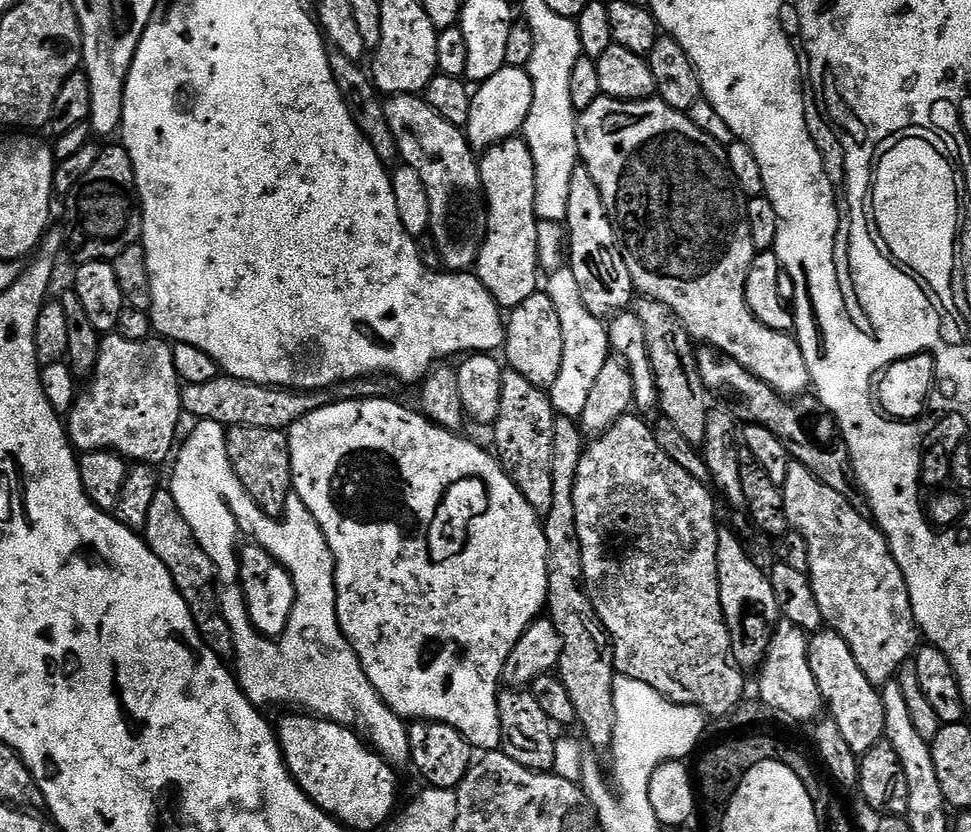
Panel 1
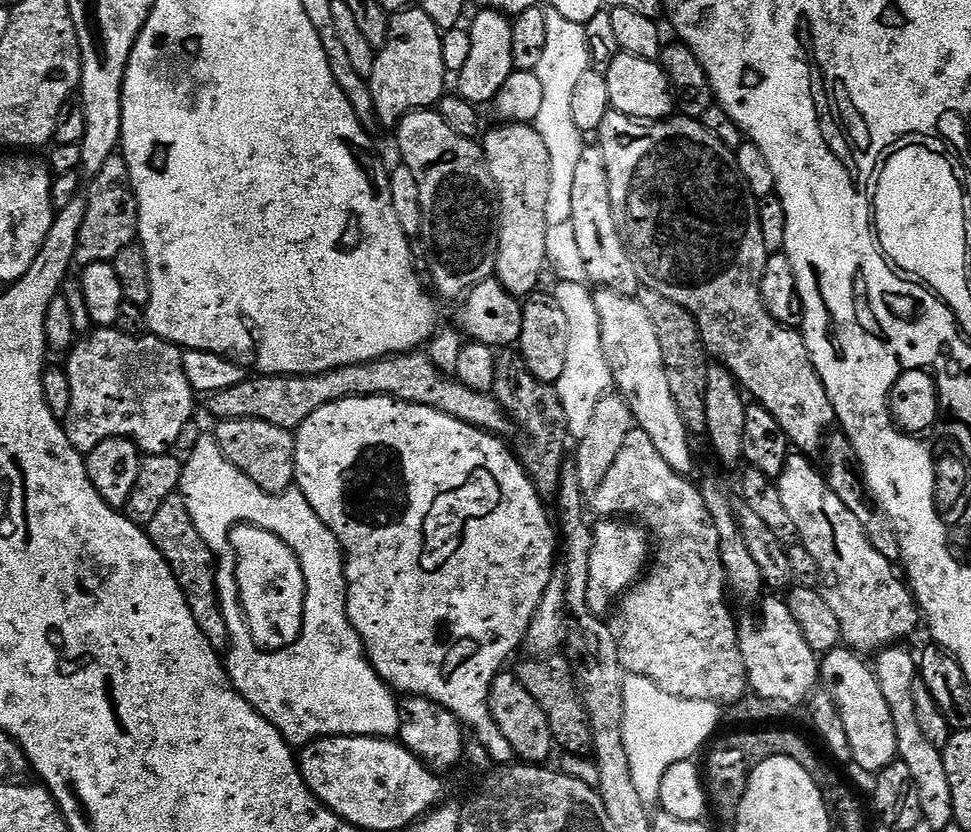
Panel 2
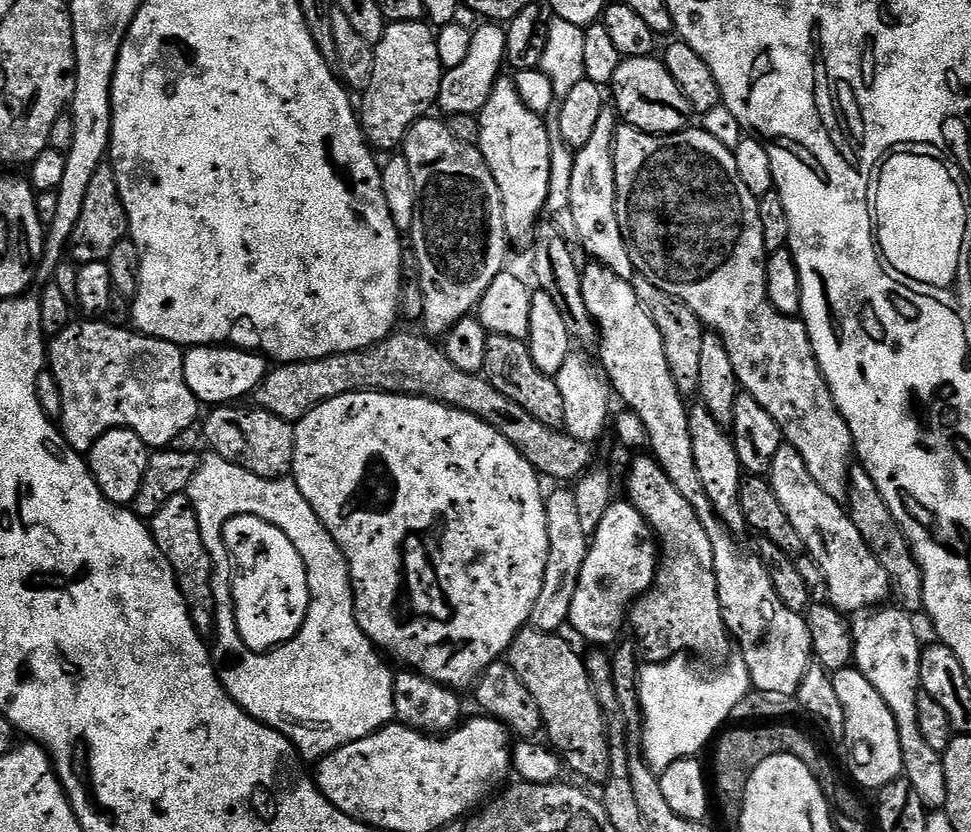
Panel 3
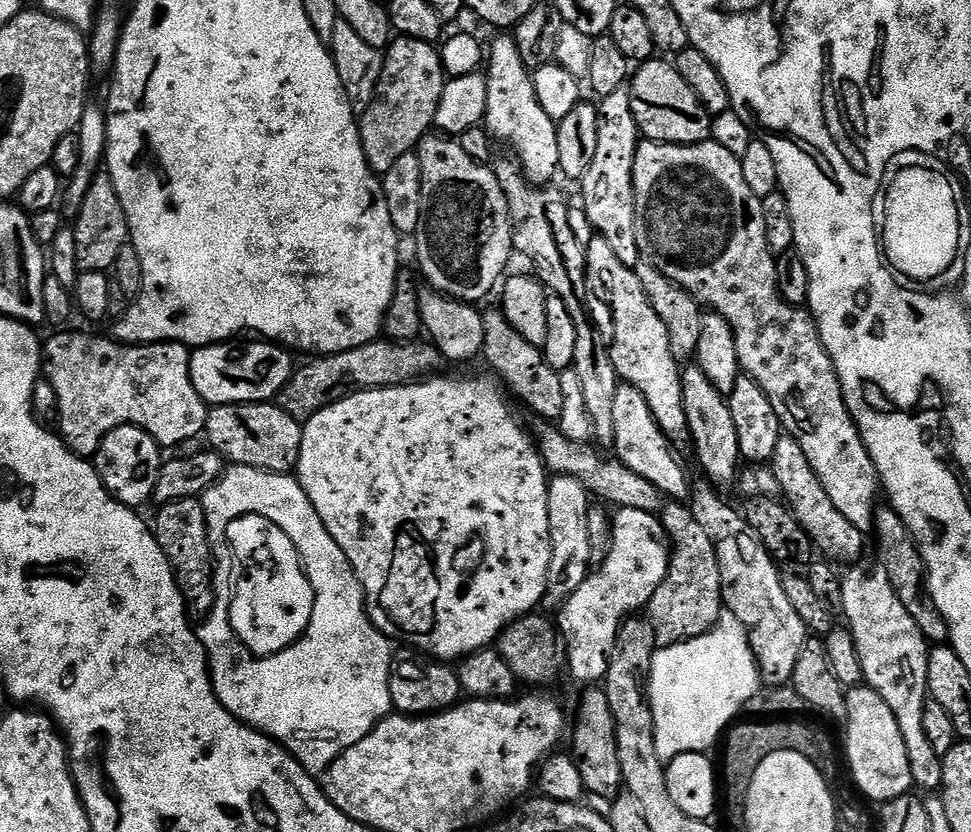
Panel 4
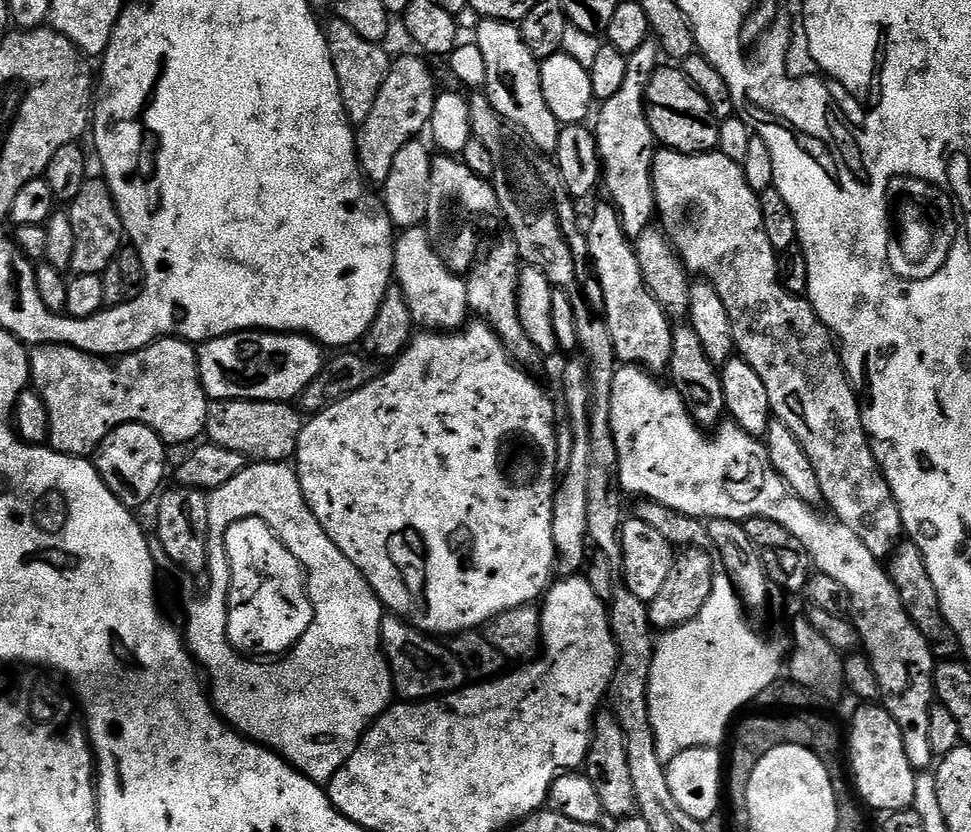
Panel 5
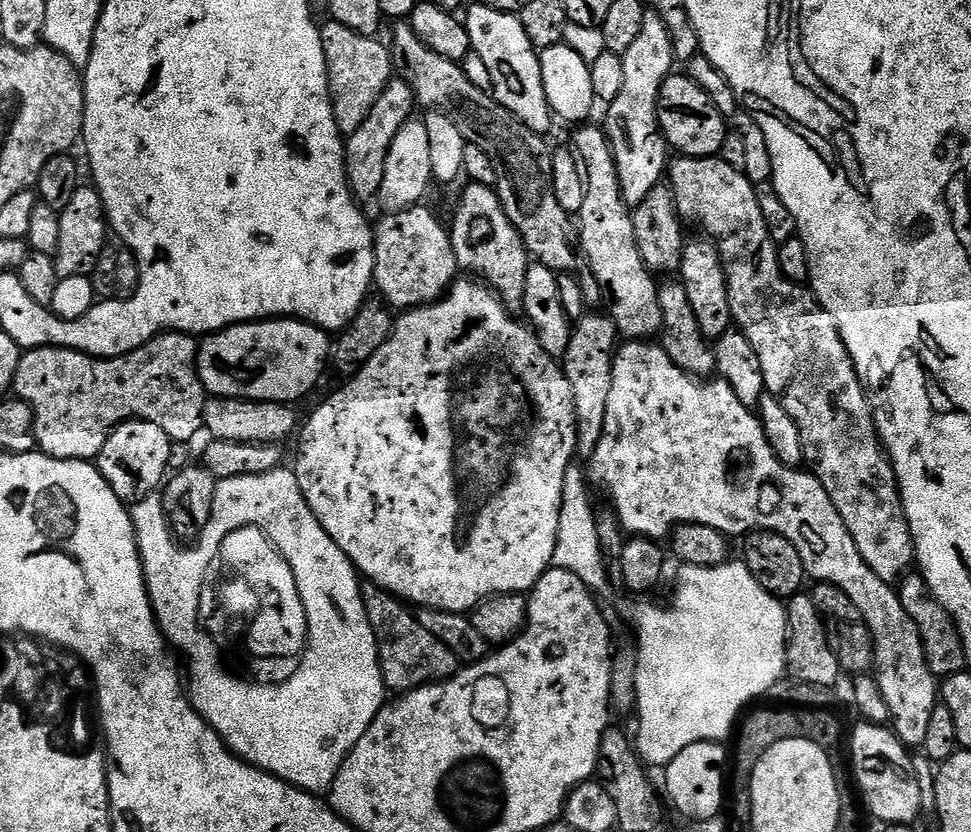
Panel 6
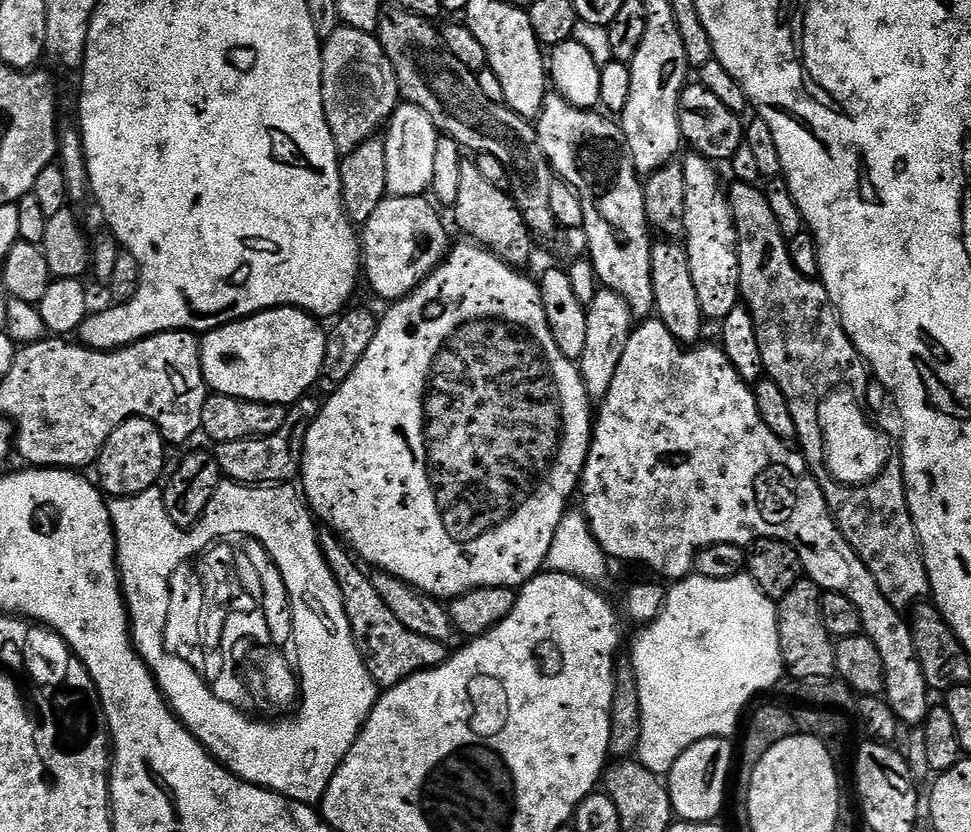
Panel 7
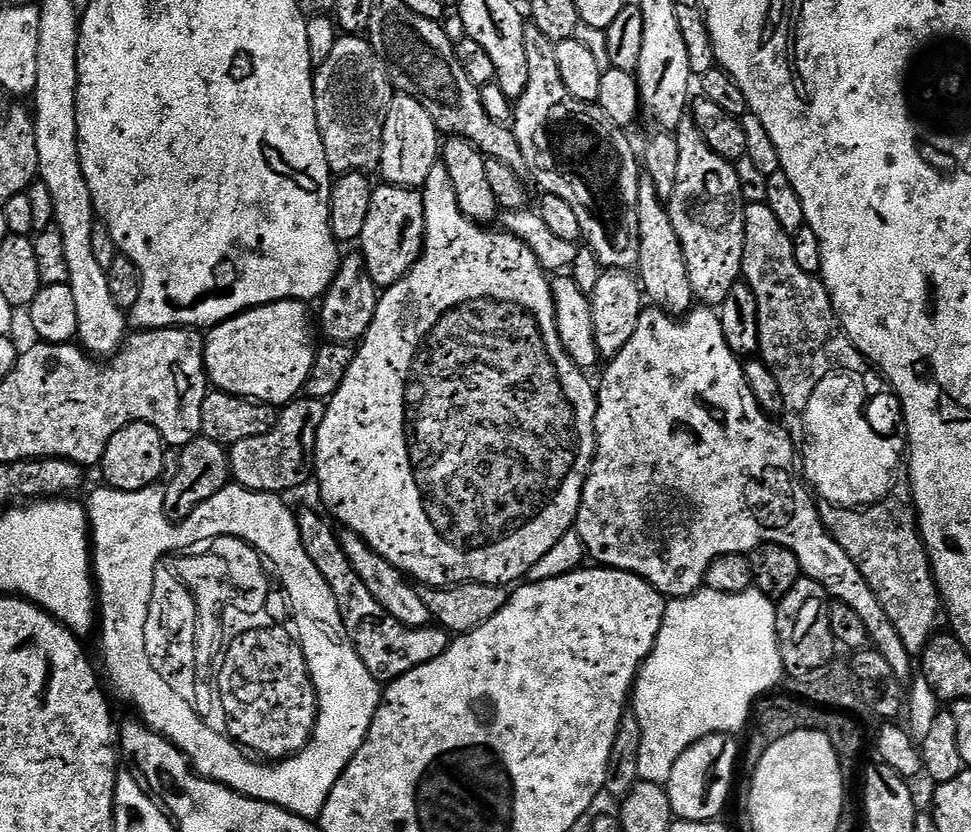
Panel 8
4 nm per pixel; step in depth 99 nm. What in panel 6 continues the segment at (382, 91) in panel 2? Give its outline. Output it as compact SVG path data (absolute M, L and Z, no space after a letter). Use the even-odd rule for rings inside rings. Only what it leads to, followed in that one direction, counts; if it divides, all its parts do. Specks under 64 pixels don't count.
M393 78L386 86L382 98L370 110L370 118L358 126L344 141L344 169L348 175L348 186L357 201L375 201L382 190L382 177L386 175L386 154L390 154L390 146L397 136L398 130L406 126L408 120L413 119L417 111L416 95L408 83L399 78Z

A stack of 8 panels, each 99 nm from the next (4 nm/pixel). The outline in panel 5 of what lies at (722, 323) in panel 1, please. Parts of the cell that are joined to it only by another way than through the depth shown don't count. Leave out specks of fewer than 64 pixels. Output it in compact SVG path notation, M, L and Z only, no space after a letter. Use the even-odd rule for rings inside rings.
M660 150L652 158L652 190L656 199L655 215L658 217L658 227L664 239L671 244L672 249L680 256L680 261L684 263L684 267L688 269L689 273L697 274L696 272L701 272L704 275L701 277L707 283L712 284L714 290L718 290L718 298L722 298L722 302L726 306L726 314L730 314L732 342L735 351L738 353L739 359L750 362L750 366L754 366L754 371L757 372L758 378L762 378L763 384L766 385L766 394L770 394L770 406L772 407L773 417L782 421L794 434L794 438L798 438L798 442L803 446L803 449L806 450L806 458L810 458L810 466L814 470L814 474L818 474L818 486L824 495L823 503L832 507L830 512L835 519L839 520L841 524L850 526L850 530L854 530L854 534L858 534L858 538L862 538L862 546L866 546L866 550L870 550L870 554L874 554L876 560L881 562L887 561L892 551L900 545L902 537L905 535L904 523L898 510L898 502L892 499L892 491L888 485L888 480L884 477L881 461L878 459L878 456L872 453L873 445L870 443L868 431L862 426L860 402L852 388L852 383L849 382L848 376L844 373L844 362L840 359L838 345L832 333L818 318L818 314L812 309L811 304L808 303L804 296L796 296L792 292L788 292L783 284L780 283L778 253L770 246L770 238L766 238L766 226L762 226L760 198L757 192L750 190L750 186L744 177L743 167L734 163L730 158L723 156L719 150L714 152L697 152L695 154Z

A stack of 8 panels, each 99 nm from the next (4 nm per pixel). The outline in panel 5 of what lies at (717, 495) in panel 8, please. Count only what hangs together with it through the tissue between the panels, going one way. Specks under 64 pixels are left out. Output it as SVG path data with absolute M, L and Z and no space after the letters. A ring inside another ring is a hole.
M626 364L617 367L614 374L614 386L610 390L610 426L614 430L614 446L618 446L618 474L620 475L620 486L625 493L628 492L635 498L643 498L653 500L662 506L670 506L670 510L678 510L687 516L699 516L701 520L707 522L709 520L735 520L743 522L750 518L770 518L774 522L778 522L782 526L786 526L786 530L790 530L790 534L794 534L794 538L798 538L798 542L802 542L802 546L808 551L808 556L812 559L815 571L822 574L830 574L830 578L834 578L837 582L842 582L842 586L848 592L848 602L851 611L854 613L854 623L860 633L863 651L866 653L868 663L871 664L874 674L876 675L876 683L880 685L880 694L882 697L883 707L888 709L888 713L894 718L894 722L898 722L898 730L902 730L902 746L906 746L906 758L910 758L910 766L917 770L928 770L933 767L934 757L930 750L930 710L934 703L934 689L932 686L932 674L934 671L934 657L932 651L928 649L928 643L922 638L922 634L914 626L914 622L910 622L910 618L906 614L906 610L902 606L902 602L898 598L898 590L894 586L894 582L890 582L887 567L881 561L874 558L874 554L870 554L870 550L866 550L866 546L862 546L862 538L858 538L858 534L854 534L854 530L850 530L850 526L841 524L839 520L831 515L823 516L819 511L819 507L802 502L802 498L798 498L786 486L786 482L776 473L774 466L768 461L765 455L766 448L757 437L746 434L746 430L742 430L736 424L724 422L719 425L709 435L705 429L696 424L692 420L692 415L686 410L686 406L682 402L682 398L677 394L676 389L667 383L659 384L657 377L653 373L637 368L635 364Z

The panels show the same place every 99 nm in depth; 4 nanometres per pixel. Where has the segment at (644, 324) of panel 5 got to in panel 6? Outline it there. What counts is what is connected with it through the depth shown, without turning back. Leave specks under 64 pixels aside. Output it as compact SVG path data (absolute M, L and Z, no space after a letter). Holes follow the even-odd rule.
M588 126L577 127L580 129L576 132L574 147L586 190L586 202L582 202L582 210L578 214L578 244L583 259L585 256L592 267L593 278L608 291L608 300L612 303L610 315L617 333L625 341L644 342L661 331L662 310L656 293L658 284L652 281L655 280L653 273L648 271L642 260L634 236L632 212L620 189L614 154L605 129L584 127Z

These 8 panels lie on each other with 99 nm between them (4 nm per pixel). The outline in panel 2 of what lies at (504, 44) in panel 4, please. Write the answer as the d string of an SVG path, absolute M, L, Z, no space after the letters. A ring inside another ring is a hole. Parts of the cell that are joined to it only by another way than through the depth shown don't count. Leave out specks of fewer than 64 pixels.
M504 122L500 126L501 128L494 129L492 133L489 131L482 140L490 174L496 179L500 191L500 249L494 276L513 296L528 298L539 289L536 287L539 286L540 279L544 276L544 268L546 269L548 264L546 234L549 227L546 222L546 198L550 195L550 154L546 151L546 142L542 142L531 123Z

